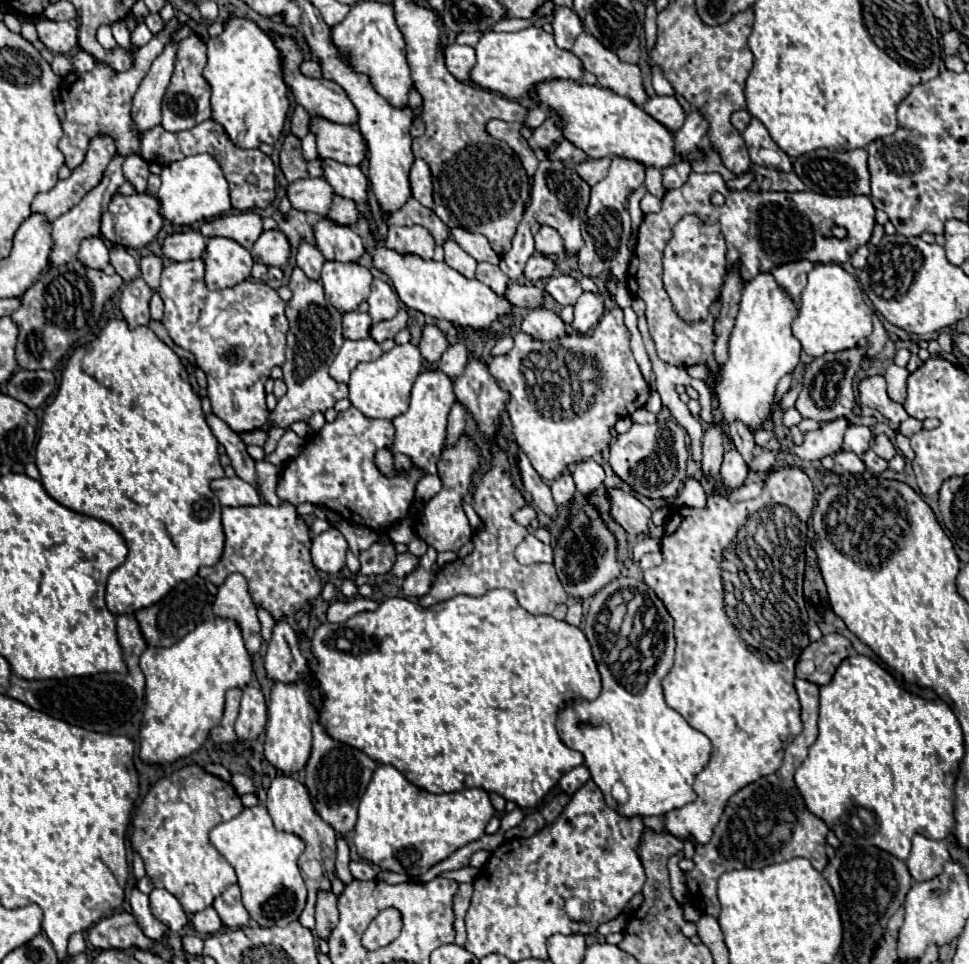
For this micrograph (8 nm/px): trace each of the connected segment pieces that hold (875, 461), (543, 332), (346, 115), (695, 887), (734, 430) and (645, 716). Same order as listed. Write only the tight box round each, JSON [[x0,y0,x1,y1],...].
[[862,449,888,473],[520,307,566,341],[276,39,358,125],[686,679,828,917],[728,423,754,463],[556,577,710,817]]

